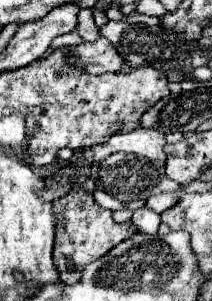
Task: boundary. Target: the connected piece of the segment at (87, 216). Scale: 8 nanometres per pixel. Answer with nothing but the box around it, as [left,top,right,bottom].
[54,185,136,283]

